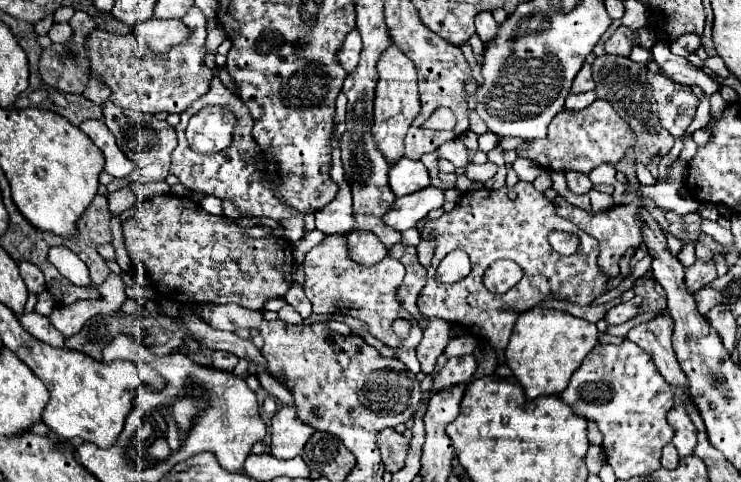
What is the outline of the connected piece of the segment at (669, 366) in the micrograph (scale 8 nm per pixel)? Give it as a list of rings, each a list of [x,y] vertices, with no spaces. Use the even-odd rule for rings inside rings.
[[[666,313],[666,315],[656,317],[650,323],[632,327],[626,337],[652,357],[654,365],[658,367],[658,371],[670,385],[686,389],[688,387],[686,375],[680,369],[674,349],[672,349],[672,325],[674,325],[674,321]]]

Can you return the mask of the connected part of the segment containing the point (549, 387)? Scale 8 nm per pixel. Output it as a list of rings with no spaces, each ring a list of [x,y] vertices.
[[[532,307],[530,311],[520,313],[514,323],[510,343],[504,351],[506,365],[524,387],[528,399],[560,395],[566,389],[574,369],[580,367],[582,359],[598,345],[598,337],[600,331],[586,319],[578,319],[558,309]]]

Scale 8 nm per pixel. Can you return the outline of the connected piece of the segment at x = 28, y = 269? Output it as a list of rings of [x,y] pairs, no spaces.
[[[28,261],[20,263],[18,267],[20,267],[20,275],[22,275],[28,291],[40,295],[44,291],[44,275],[42,275],[42,271],[36,265],[28,263]]]

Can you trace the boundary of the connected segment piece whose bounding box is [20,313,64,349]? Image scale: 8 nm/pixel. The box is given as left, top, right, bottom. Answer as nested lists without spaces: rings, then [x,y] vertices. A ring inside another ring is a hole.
[[[26,313],[20,317],[22,327],[34,335],[36,339],[40,339],[42,343],[48,343],[52,347],[64,347],[64,335],[60,335],[48,321],[48,317],[40,315],[40,313]]]

